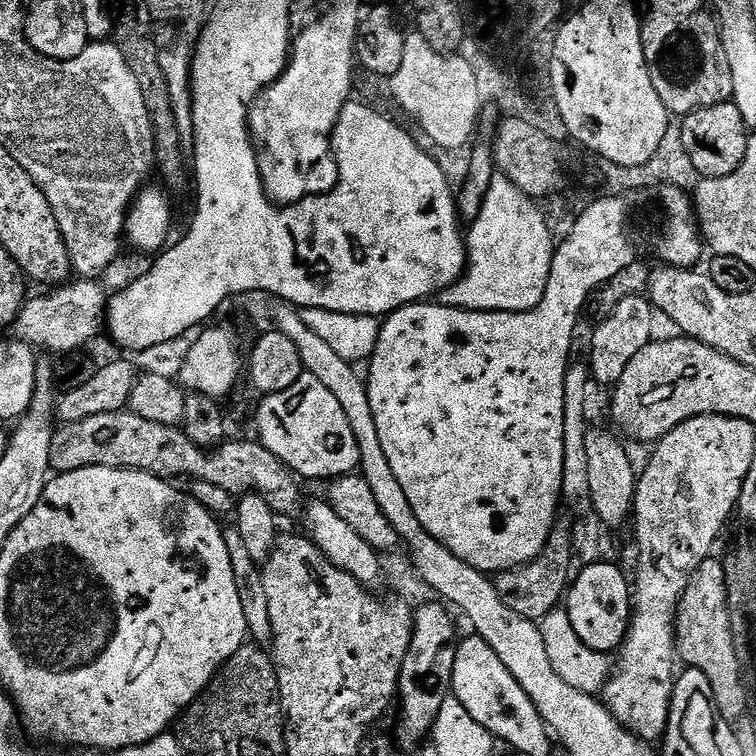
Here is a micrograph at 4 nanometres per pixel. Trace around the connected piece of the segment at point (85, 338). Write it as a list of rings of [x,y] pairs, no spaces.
[[[83,278],[73,279],[71,282],[65,283],[63,286],[53,287],[45,296],[36,296],[25,299],[22,318],[15,321],[12,325],[13,339],[23,342],[23,344],[31,344],[33,347],[42,349],[44,347],[54,350],[53,353],[63,354],[71,351],[79,351],[90,340],[94,339],[99,330],[106,324],[106,295],[99,288],[96,280],[86,280]]]

